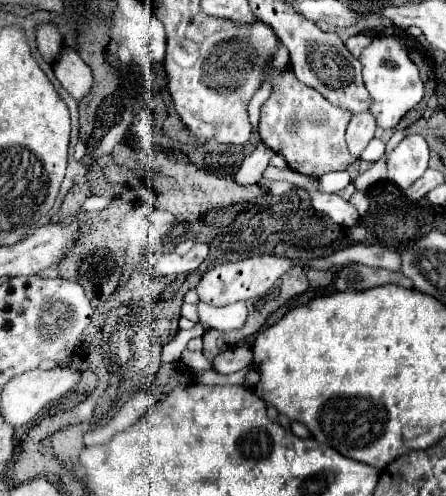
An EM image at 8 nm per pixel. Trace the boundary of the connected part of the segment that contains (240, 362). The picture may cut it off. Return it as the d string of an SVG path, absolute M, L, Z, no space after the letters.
M240 344L240 346L230 346L228 350L220 352L214 360L214 370L220 372L220 374L232 374L232 372L238 372L246 366L252 364L252 348L246 346L246 344Z

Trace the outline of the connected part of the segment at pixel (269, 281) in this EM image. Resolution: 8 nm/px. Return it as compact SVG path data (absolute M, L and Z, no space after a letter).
M260 256L260 258L244 258L236 262L224 262L206 274L202 274L200 284L196 286L196 292L202 302L210 306L226 306L234 302L246 302L258 296L264 296L268 290L274 288L276 280L280 280L288 268L294 266L288 258L278 258L278 256Z

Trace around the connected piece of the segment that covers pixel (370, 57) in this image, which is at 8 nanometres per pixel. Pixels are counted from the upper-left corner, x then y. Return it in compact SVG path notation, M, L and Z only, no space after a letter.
M374 38L368 48L360 54L362 62L362 78L364 86L370 92L372 106L370 112L374 114L376 122L384 130L392 130L398 122L422 100L424 96L424 82L420 80L416 64L410 60L406 48L396 38Z

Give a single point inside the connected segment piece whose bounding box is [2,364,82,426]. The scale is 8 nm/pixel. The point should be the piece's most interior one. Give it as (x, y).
(23, 397)

